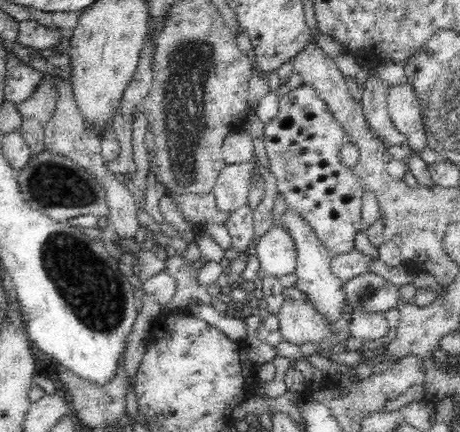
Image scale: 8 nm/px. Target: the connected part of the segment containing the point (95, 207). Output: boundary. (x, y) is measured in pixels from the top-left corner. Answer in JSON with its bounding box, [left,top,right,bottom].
[16,149,108,222]

